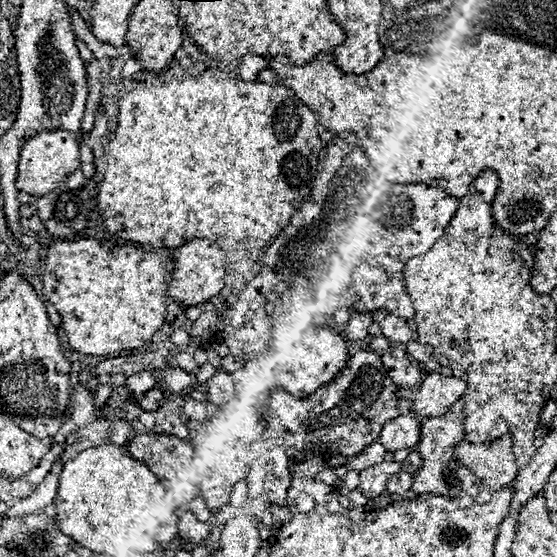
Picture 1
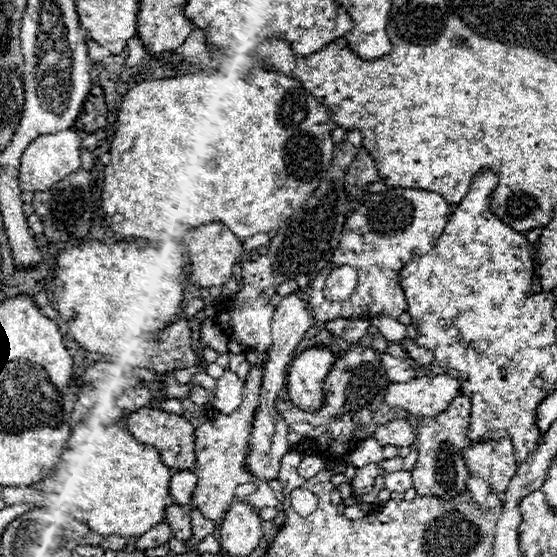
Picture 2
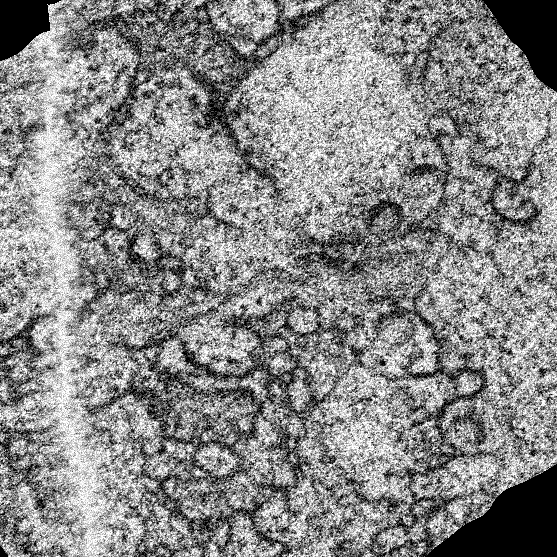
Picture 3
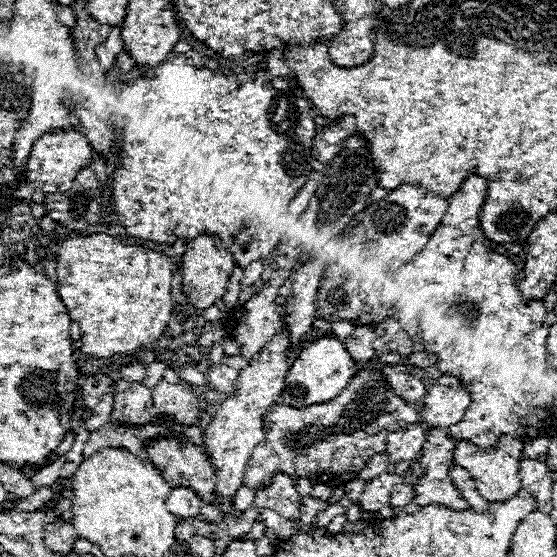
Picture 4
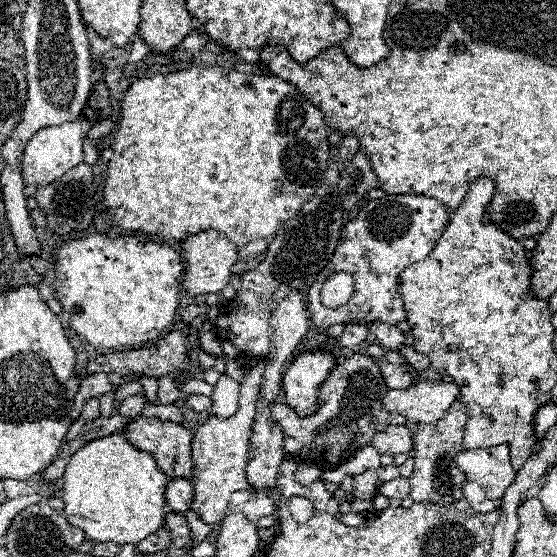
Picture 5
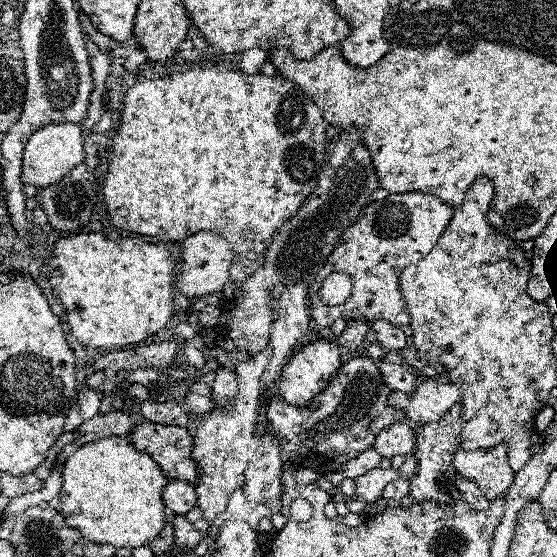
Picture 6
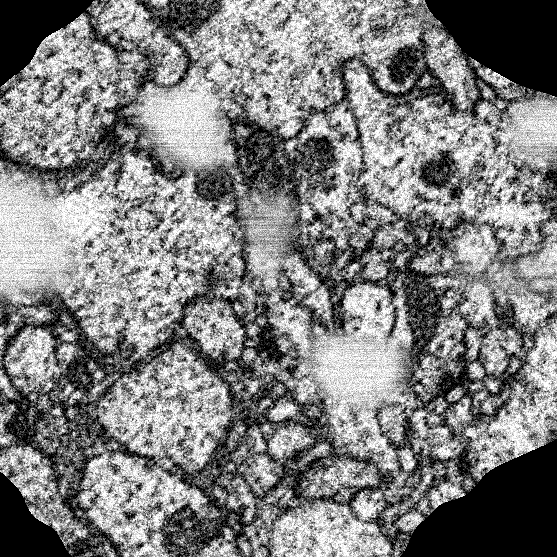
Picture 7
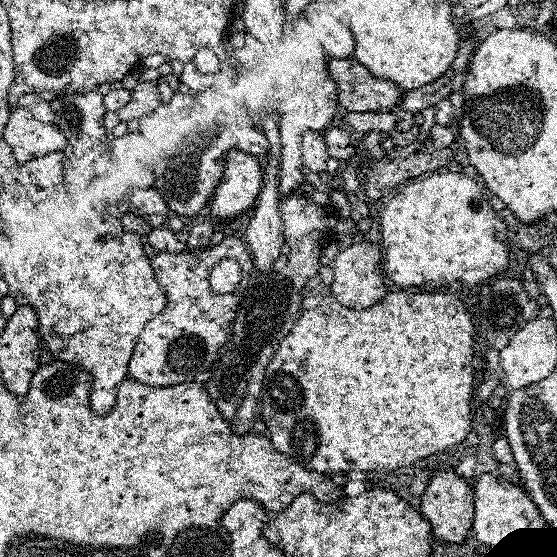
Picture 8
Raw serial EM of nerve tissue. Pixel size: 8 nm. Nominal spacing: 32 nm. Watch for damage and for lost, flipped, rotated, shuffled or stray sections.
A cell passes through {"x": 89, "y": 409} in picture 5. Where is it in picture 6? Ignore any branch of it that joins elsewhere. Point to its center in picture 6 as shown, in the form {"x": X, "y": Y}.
{"x": 89, "y": 400}

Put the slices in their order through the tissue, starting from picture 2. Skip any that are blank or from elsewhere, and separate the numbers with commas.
2, 5, 8, 6, 1, 3, 7, 4

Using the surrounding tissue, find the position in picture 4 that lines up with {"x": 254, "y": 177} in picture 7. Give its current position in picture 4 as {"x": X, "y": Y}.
{"x": 329, "y": 187}

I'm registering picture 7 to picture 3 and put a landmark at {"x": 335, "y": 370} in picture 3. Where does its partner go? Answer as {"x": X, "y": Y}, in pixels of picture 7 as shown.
{"x": 366, "y": 204}

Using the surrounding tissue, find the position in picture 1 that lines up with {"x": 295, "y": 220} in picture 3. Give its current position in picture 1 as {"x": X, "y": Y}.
{"x": 244, "y": 242}

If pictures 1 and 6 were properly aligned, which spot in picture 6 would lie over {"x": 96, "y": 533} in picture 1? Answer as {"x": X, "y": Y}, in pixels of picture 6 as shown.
{"x": 99, "y": 525}

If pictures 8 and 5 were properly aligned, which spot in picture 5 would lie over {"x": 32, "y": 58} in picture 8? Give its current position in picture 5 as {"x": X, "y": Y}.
{"x": 471, "y": 545}

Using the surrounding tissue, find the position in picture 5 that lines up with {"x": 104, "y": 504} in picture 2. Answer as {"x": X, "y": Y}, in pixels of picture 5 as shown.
{"x": 101, "y": 511}

